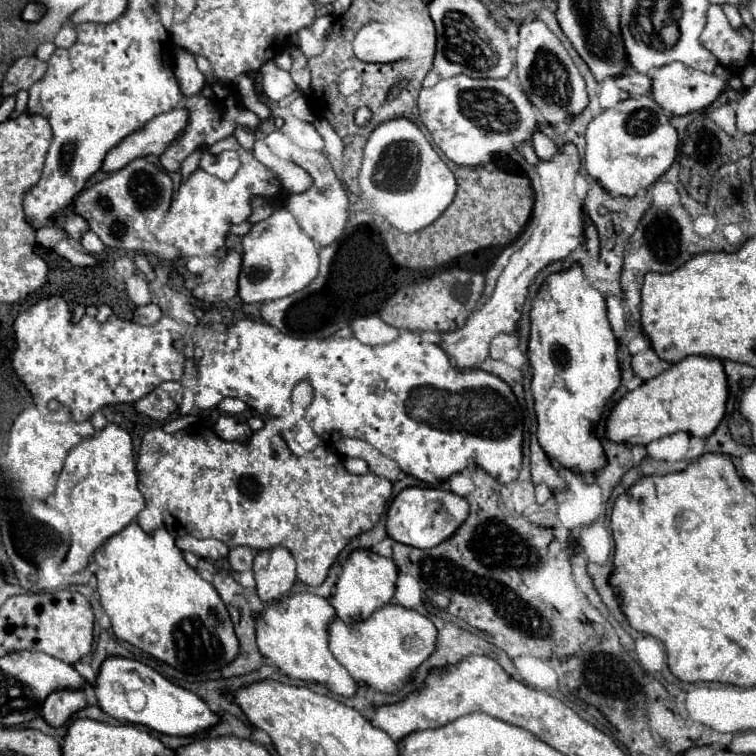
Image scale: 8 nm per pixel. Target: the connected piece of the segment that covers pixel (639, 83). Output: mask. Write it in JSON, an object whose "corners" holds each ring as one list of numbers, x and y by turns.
{"corners":[[629,71,621,77,615,79,617,87,627,91,631,97,641,97,641,95,651,95,651,77,649,75,641,75,635,71]]}

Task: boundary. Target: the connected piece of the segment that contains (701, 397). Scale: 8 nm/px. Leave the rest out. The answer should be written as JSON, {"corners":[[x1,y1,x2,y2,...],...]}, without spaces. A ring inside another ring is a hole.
{"corners":[[685,357,665,373,629,391,607,419,607,439,615,443,649,445,655,439,685,431,695,437,709,437,725,417,729,397,723,361,717,357]]}

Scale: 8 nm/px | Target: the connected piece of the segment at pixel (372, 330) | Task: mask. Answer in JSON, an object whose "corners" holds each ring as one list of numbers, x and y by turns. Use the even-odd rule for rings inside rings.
{"corners":[[367,315,359,317,351,323,351,329,355,337,365,345,383,345,395,341,399,337,399,329,387,325,379,315]]}

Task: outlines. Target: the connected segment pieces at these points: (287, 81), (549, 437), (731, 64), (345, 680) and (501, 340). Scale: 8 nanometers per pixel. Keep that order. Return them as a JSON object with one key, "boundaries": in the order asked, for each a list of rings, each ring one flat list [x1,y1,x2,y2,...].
{"boundaries":[[[273,59,261,67,261,73,263,73,263,93,271,101,281,101,297,89,291,75,287,71,279,69]],[[573,265,571,269,567,271,561,271,561,273,553,273,547,277,547,281,543,283,543,287,539,289,535,301,533,301,533,307,531,307,531,335,529,335,529,351,527,351,527,357,529,357,529,363,533,367,533,381,531,381,531,391,533,391,533,397,535,397,535,413,537,413,537,437,539,437,539,443,543,447,543,451,547,453,549,459,555,459,561,467,577,473,577,475,593,475,597,471,601,471,605,465,607,465,607,457,605,457,605,451,603,451,603,445,599,441,599,437,593,437,593,427,599,423,601,415,603,415,603,409,607,405,607,401,611,399,611,395,617,391,619,383,621,383,621,371,619,371,619,361,617,361,617,339,611,331,611,325,609,325,609,319,607,319,607,307,605,307,605,299,603,295,593,289,589,285,589,281,585,279,583,271,579,265]],[[719,5,709,7,701,43,721,61,723,67,729,67,733,75,739,75,747,65,753,63,751,31,745,27,741,31,735,31]],[[295,593,281,597,273,601,257,621,257,647,263,657,269,657,291,679,323,683,329,691,351,697,357,691,357,683,329,651,329,625,335,615,333,605,319,595]],[[497,335,493,341,491,341,491,357,493,359,503,359,503,355,509,351,509,349,513,349,513,347,517,347,519,345,519,339,515,337,515,335]]]}

